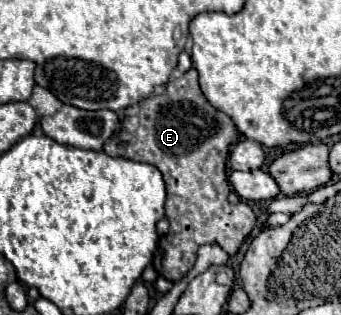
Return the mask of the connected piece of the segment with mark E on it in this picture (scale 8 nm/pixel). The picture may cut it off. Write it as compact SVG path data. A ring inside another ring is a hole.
M190 69L188 73L184 73L182 77L178 77L178 79L170 79L168 81L168 85L164 87L164 93L160 93L160 95L152 95L152 97L148 97L142 105L140 105L140 109L138 109L138 113L136 115L132 115L132 117L126 117L124 121L122 121L122 129L120 129L120 133L118 135L112 135L106 143L104 143L104 153L108 153L110 157L124 157L124 159L130 159L130 161L142 161L142 163L150 163L150 165L154 165L154 167L158 167L158 171L162 173L162 177L164 177L164 183L166 183L166 193L168 193L168 199L166 199L166 219L170 221L170 231L160 239L160 275L162 277L166 277L168 281L172 281L172 283L176 283L176 281L180 281L192 267L194 267L194 263L196 263L196 251L198 251L198 247L200 245L204 245L204 243L218 243L230 257L232 255L236 255L238 253L238 249L242 247L242 243L244 243L244 239L252 233L252 229L256 227L256 223L258 223L258 219L256 219L256 213L252 211L252 207L248 205L248 203L244 203L244 201L240 201L240 203L236 203L236 205L232 205L228 199L226 199L226 191L230 191L230 185L228 185L228 177L226 177L226 159L228 159L228 153L230 153L230 143L234 141L234 137L236 137L236 127L234 127L234 123L224 115L224 113L220 113L220 111L216 111L208 101L206 101L206 97L202 95L202 91L200 91L200 85L198 85L198 73L196 73L196 69ZM222 127L224 127L224 161L222 161L222 149L218 147L218 143L220 143L220 131L222 131Z

